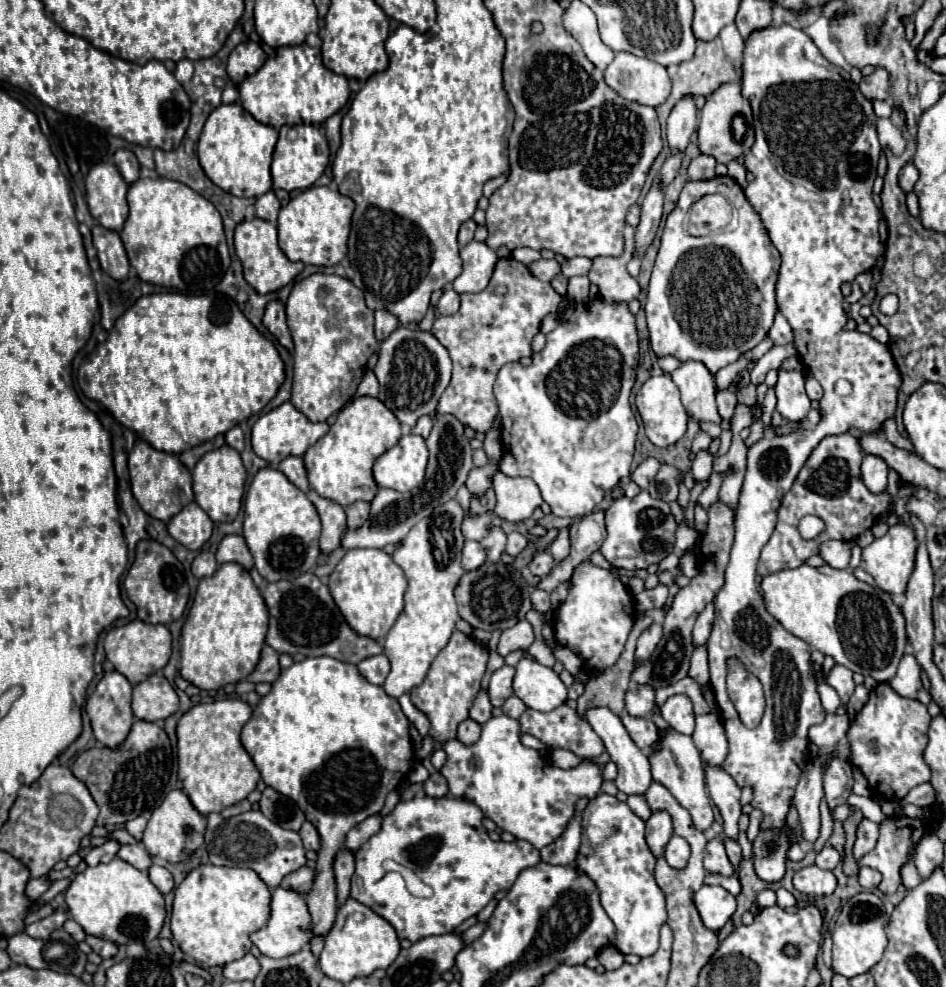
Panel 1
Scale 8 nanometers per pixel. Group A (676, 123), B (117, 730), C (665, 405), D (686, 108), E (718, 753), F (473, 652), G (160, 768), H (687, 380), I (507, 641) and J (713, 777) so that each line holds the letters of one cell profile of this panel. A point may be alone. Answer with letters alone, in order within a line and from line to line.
A D
B
C
E
F
G
H
I
J

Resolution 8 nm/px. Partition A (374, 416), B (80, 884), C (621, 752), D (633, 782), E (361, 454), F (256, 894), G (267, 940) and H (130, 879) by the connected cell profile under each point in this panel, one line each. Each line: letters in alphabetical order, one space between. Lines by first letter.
A E
B H
C D
F
G

